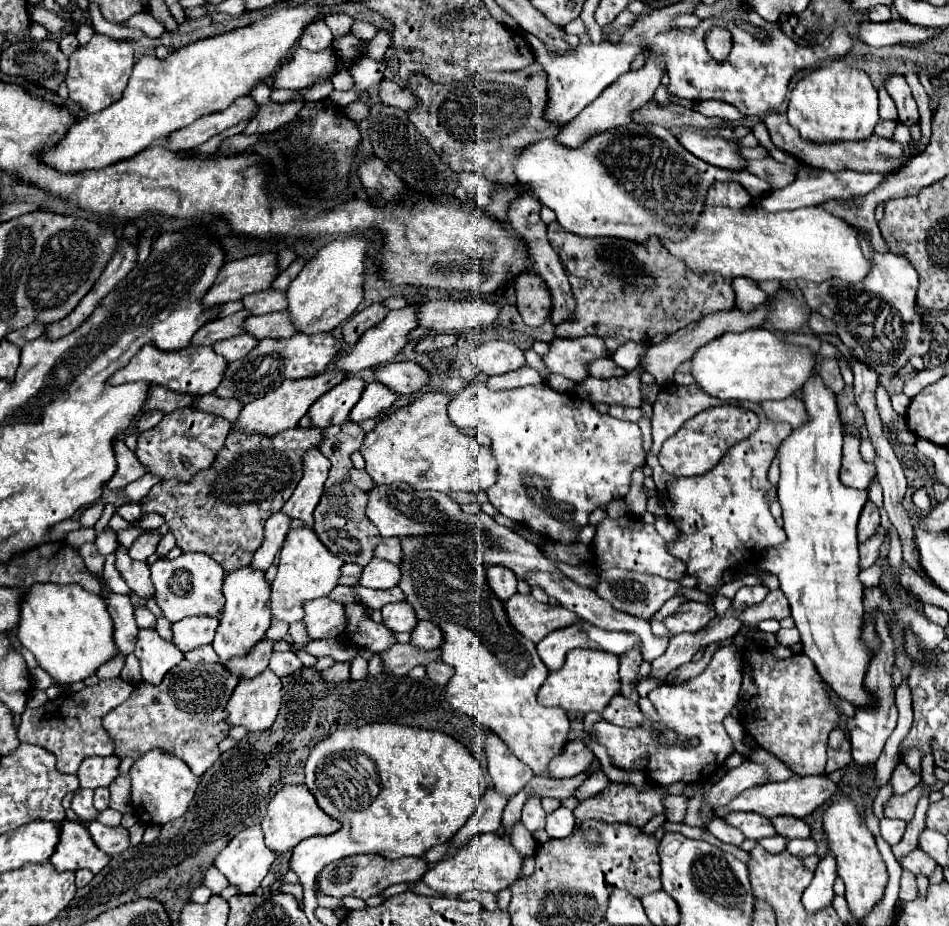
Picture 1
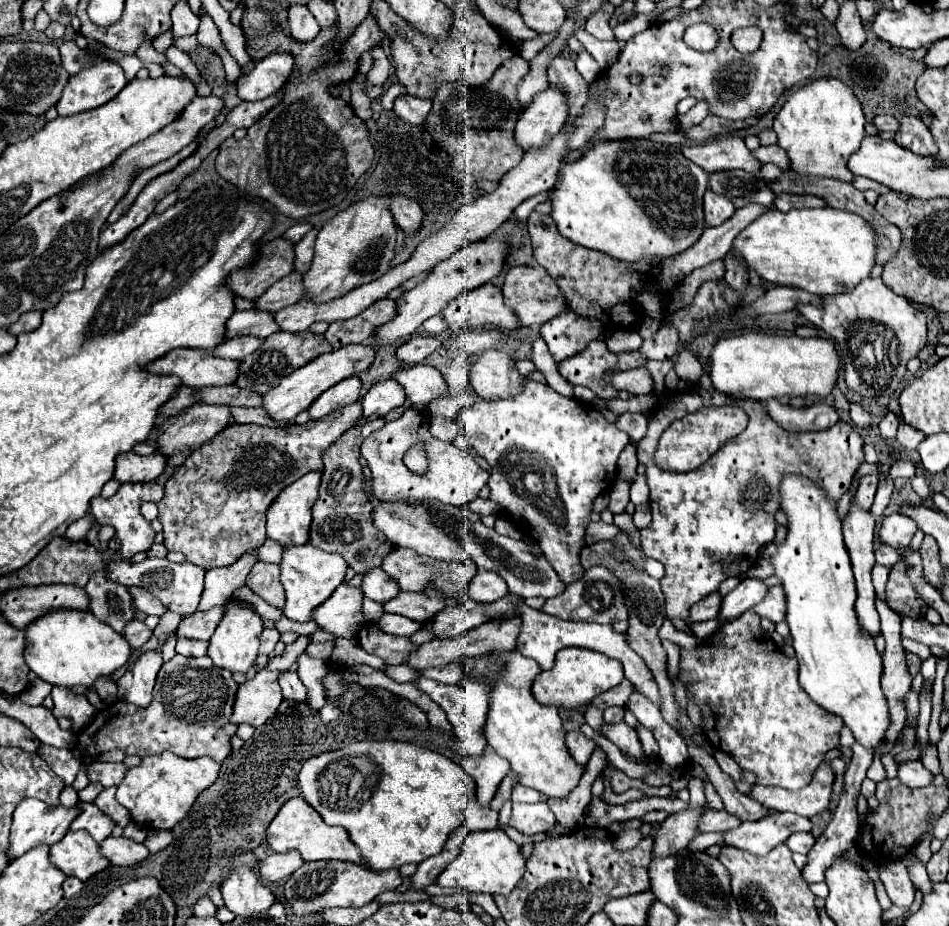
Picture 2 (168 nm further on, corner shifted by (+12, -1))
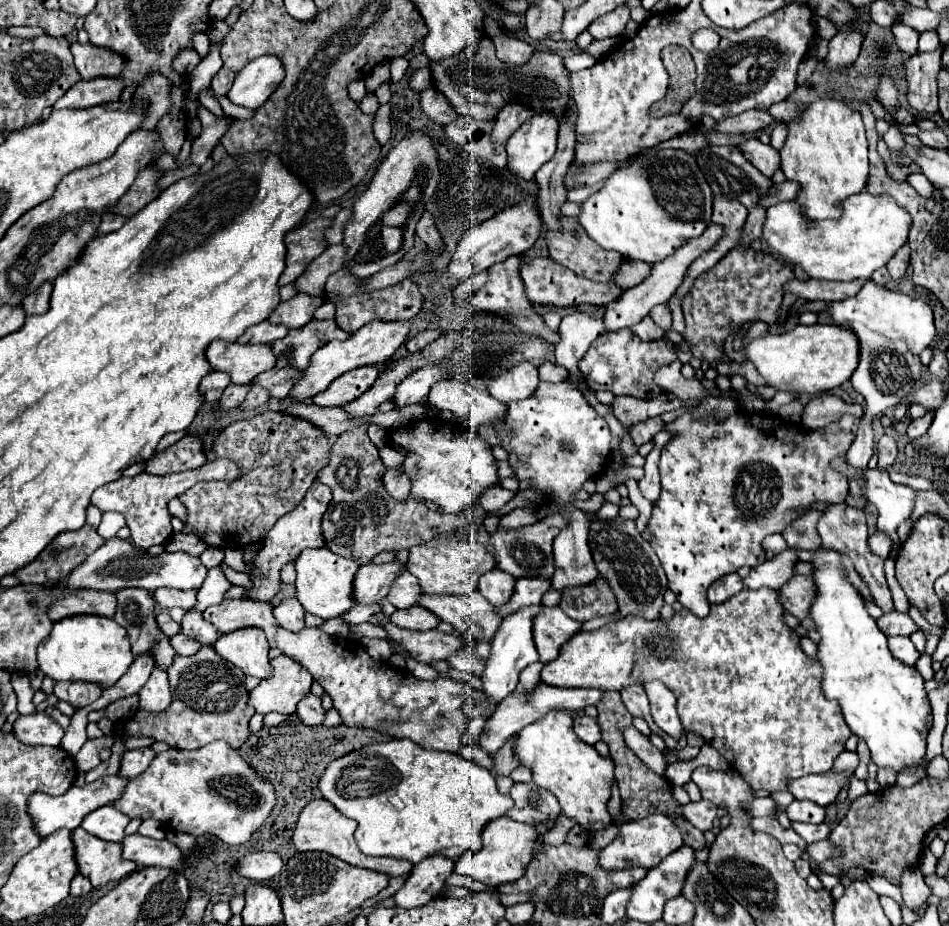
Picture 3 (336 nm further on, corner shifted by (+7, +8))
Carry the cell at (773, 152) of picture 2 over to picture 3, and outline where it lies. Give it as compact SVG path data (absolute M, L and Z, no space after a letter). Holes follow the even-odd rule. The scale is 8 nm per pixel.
M779 124L779 126L775 126L773 132L771 132L771 144L775 146L775 150L781 150L785 138L787 138L787 124Z

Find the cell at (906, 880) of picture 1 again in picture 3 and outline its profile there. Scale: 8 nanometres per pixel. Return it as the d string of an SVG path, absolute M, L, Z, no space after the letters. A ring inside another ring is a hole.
M907 868L901 876L899 888L901 888L901 894L903 894L903 902L909 908L917 908L917 906L925 904L925 900L931 896L931 890L925 884L919 868Z

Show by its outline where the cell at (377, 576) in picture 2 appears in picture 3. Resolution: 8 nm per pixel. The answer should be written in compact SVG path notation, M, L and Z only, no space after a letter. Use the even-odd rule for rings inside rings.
M401 572L393 580L393 586L389 588L387 600L395 608L409 608L409 606L417 604L417 596L419 594L421 594L421 588L419 588L417 578L413 578L413 574L409 574L409 572Z

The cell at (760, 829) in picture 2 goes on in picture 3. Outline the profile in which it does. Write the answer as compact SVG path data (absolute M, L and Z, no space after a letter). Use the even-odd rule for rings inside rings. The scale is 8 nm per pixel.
M793 800L787 808L785 814L791 822L811 822L811 824L821 824L825 818L825 810L809 800Z

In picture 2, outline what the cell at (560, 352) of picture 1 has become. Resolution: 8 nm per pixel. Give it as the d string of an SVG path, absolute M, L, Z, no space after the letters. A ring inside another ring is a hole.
M592 341L588 343L586 351L562 361L558 371L572 385L588 387L602 399L614 399L618 397L618 391L612 387L612 383L608 383L608 375L644 365L646 357L640 351L612 353L604 341Z

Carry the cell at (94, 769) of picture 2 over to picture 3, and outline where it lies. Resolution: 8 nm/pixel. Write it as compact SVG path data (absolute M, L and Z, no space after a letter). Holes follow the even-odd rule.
M139 748L139 750L127 750L125 756L121 756L121 770L119 774L125 778L139 776L147 770L149 762L155 758L155 752L151 748Z

